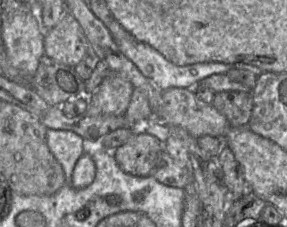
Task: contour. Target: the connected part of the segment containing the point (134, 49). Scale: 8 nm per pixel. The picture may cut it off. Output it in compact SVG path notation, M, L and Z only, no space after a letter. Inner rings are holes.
M136 39L131 40L116 40L116 44L120 51L130 60L139 71L147 78L151 79L162 91L172 87L178 88L194 88L197 84L206 77L213 74L226 74L231 69L246 70L256 76L264 71L251 64L242 62L238 63L220 63L220 62L207 62L195 63L191 65L178 66L168 61L160 52L154 49L147 43L140 42Z

